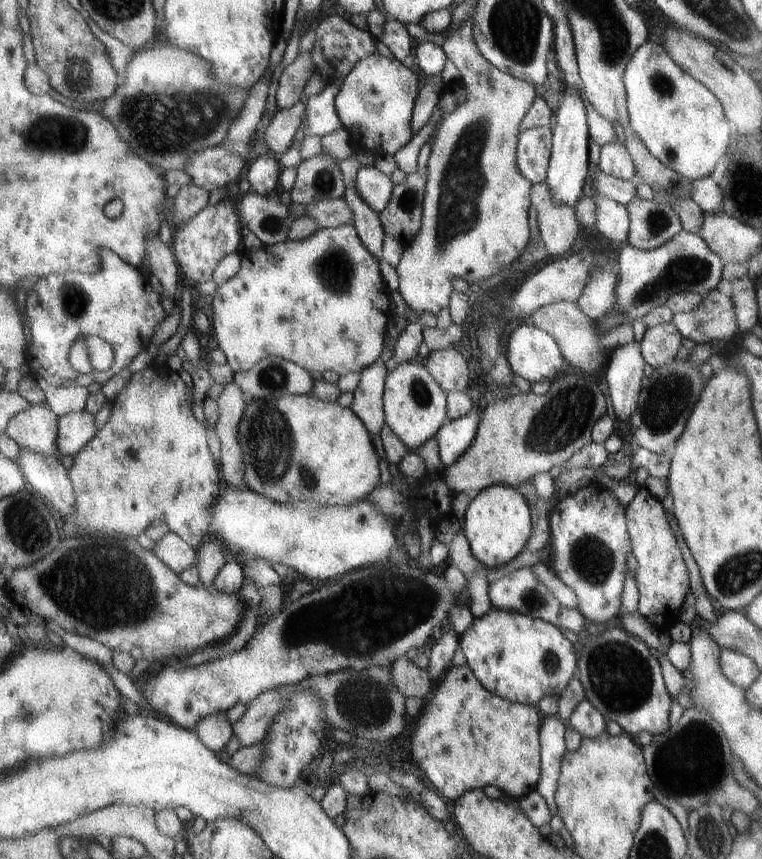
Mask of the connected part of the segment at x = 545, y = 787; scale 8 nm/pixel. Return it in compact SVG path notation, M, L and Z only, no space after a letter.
M547 717L543 719L540 727L540 756L541 756L541 780L536 787L547 802L555 800L559 774L561 774L561 760L568 752L565 736L568 724L559 717Z

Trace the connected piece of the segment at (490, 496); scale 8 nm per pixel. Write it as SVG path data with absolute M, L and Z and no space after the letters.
M499 484L479 491L469 504L466 518L463 520L463 531L470 544L472 555L489 568L509 564L517 559L527 548L531 538L534 520L532 505L522 489L507 484Z

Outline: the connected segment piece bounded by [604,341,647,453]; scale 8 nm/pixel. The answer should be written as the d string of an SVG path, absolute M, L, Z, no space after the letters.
M633 341L630 344L618 346L611 351L611 356L607 361L607 372L605 373L605 380L607 387L610 390L610 398L613 404L612 415L616 418L615 425L617 426L618 433L617 440L622 443L623 451L627 453L627 448L630 448L634 453L639 446L631 440L631 432L629 432L629 418L633 418L635 410L638 408L639 400L641 397L641 380L645 378L643 370L645 370L645 362L643 354L641 354L641 341Z

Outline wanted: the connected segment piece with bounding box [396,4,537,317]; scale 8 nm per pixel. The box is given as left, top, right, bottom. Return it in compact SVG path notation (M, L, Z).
M477 4L470 10L465 22L462 22L458 27L449 30L447 38L441 44L443 51L447 54L451 63L458 68L461 74L461 81L467 92L469 92L469 100L467 104L463 104L461 108L457 108L457 111L444 115L441 117L436 129L432 134L433 140L431 140L431 151L430 159L428 160L428 188L425 192L424 201L424 217L423 224L421 228L420 235L417 236L416 240L407 247L405 254L399 266L397 266L397 272L399 272L400 277L400 288L399 293L406 304L414 311L417 315L420 314L431 314L431 316L439 316L443 308L448 308L450 301L453 297L453 280L455 278L460 278L461 281L466 281L473 288L478 282L484 282L487 278L511 268L511 266L519 260L519 256L525 253L525 248L529 244L529 208L532 205L532 185L525 176L522 176L517 168L517 144L520 144L520 131L521 122L528 116L529 110L535 104L537 100L537 94L535 94L535 88L528 84L527 81L520 80L511 74L501 72L499 68L496 68L481 54L480 49L477 47L477 42L475 41L475 10L477 10Z

